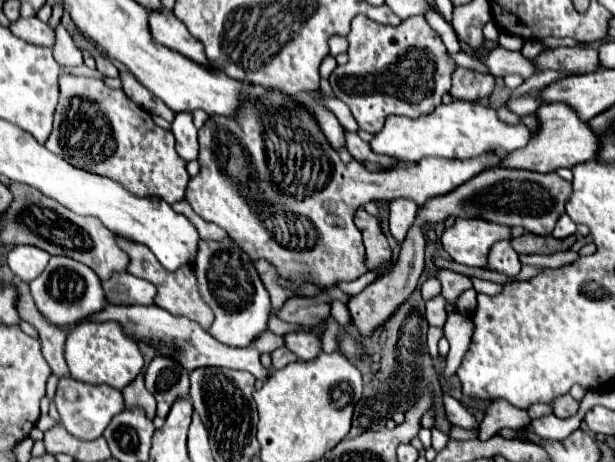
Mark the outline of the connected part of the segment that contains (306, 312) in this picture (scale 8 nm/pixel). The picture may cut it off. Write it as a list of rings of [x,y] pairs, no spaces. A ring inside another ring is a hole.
[[[329,287],[315,297],[291,299],[277,313],[281,315],[283,321],[293,321],[293,323],[315,323],[317,321],[319,323],[329,317],[331,301],[347,303],[349,295],[343,293],[339,287]]]

